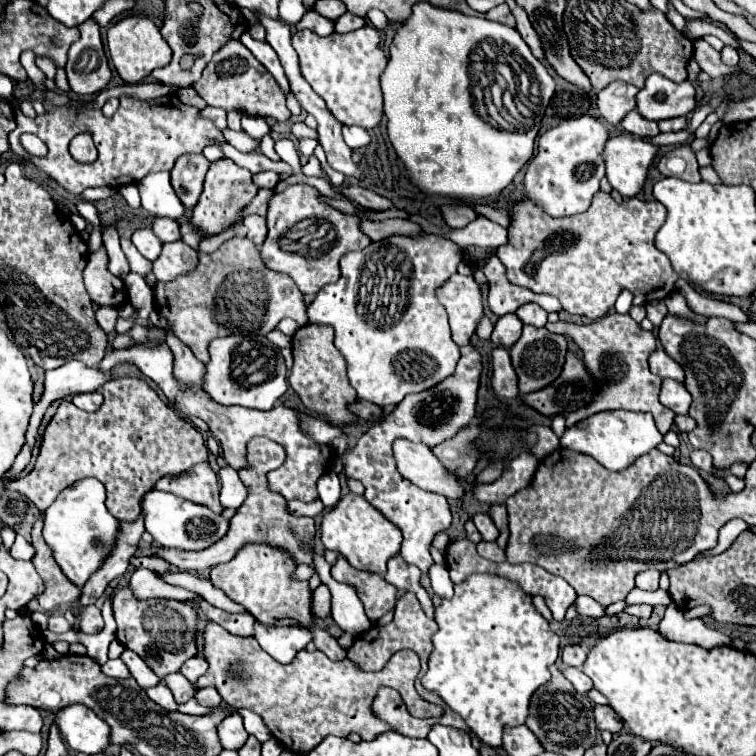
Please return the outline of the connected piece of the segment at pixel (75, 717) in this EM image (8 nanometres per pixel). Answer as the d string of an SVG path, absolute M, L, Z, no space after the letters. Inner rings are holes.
M71 705L55 713L55 723L73 751L97 755L111 745L111 727L85 705Z

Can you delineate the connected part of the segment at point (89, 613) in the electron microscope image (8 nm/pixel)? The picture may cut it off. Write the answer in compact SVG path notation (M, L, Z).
M73 605L71 611L79 615L81 619L81 631L83 633L99 633L103 629L103 617L101 611L95 605L89 605L89 609L79 609L79 605Z

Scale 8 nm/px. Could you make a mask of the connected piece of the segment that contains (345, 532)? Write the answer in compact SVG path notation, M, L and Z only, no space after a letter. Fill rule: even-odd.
M347 493L341 501L323 515L321 541L325 549L341 553L355 569L383 575L387 561L401 549L401 531L381 511L377 511L365 497Z

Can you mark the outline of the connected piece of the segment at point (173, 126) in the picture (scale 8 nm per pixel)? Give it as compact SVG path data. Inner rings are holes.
M171 93L161 101L141 101L135 97L121 97L119 107L113 117L105 117L101 109L83 109L69 105L55 105L45 115L37 115L35 119L25 117L19 109L15 111L15 131L9 135L11 149L25 159L25 149L21 147L19 135L33 133L47 145L45 157L33 157L39 169L49 173L57 183L61 183L69 193L81 195L87 187L103 187L109 185L117 189L119 185L137 183L139 177L151 173L151 169L171 171L173 163L183 153L201 153L209 145L227 143L221 129L213 125L213 121L201 117L201 109L189 107L181 103L181 99ZM91 131L99 157L93 163L77 163L69 153L69 141L83 133Z

